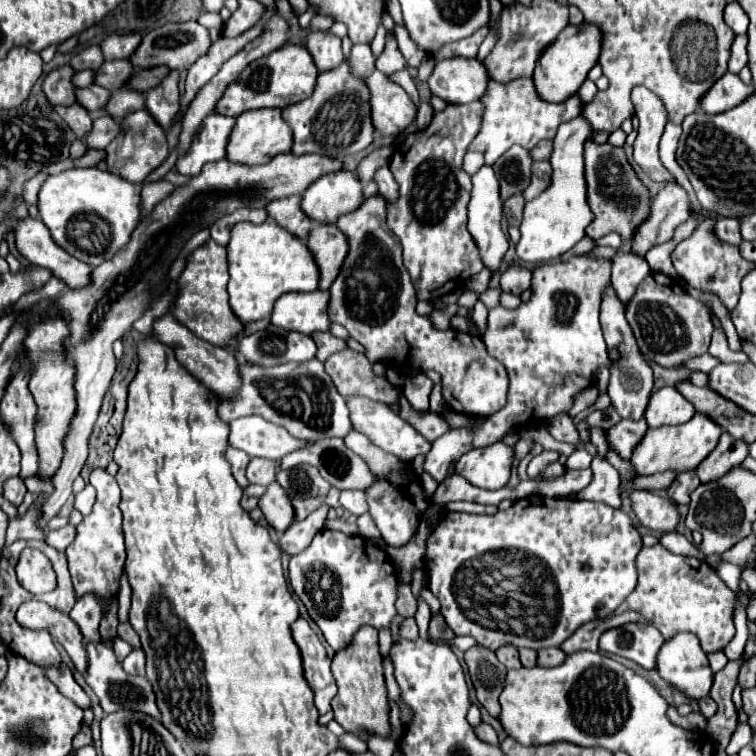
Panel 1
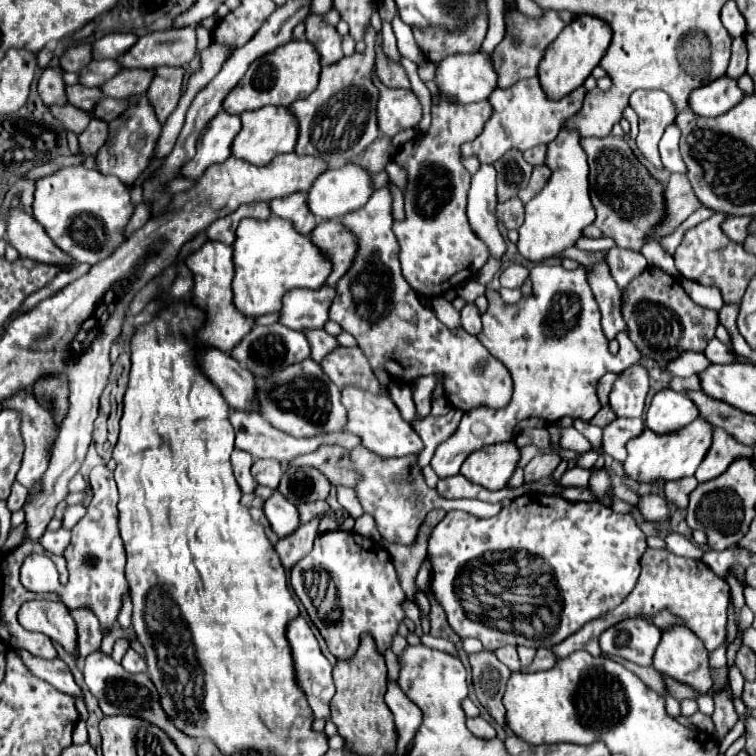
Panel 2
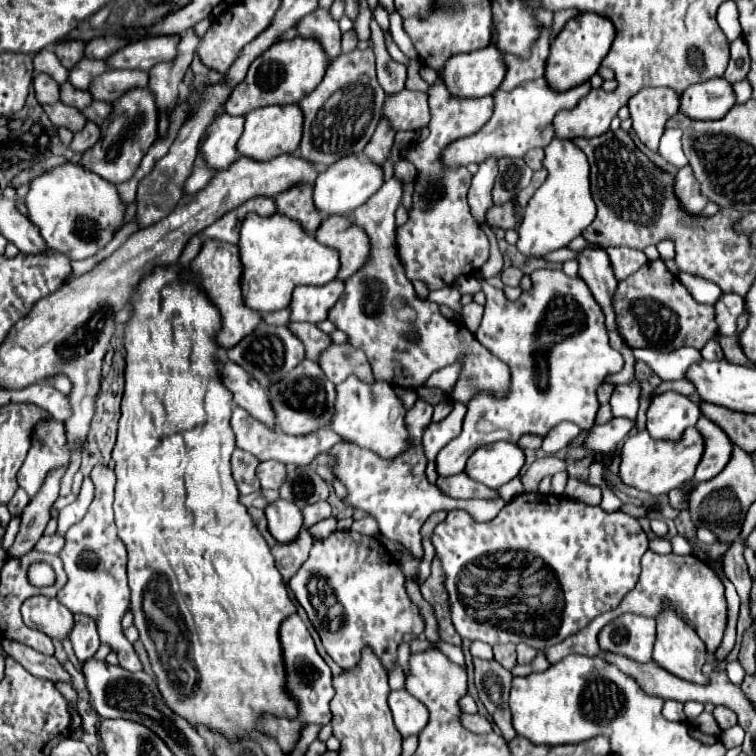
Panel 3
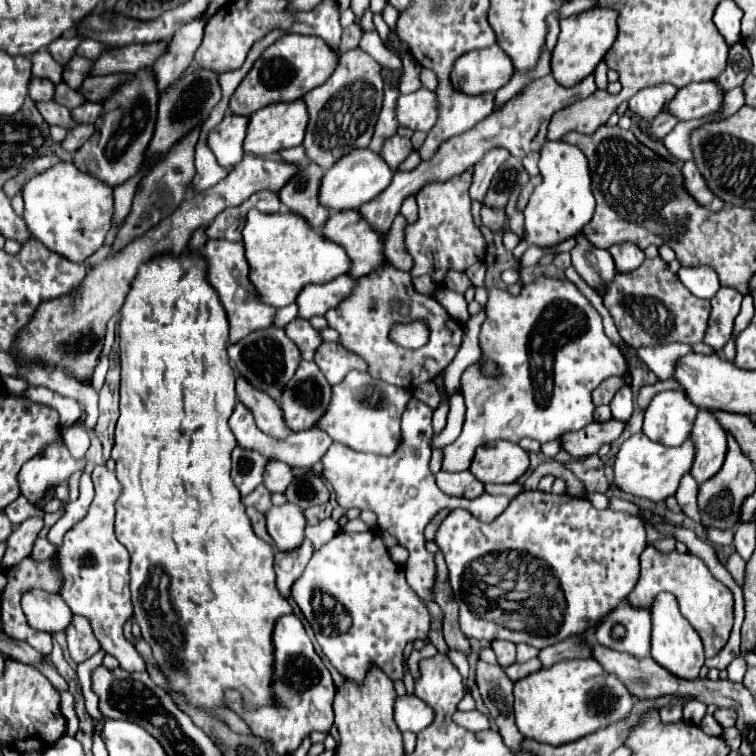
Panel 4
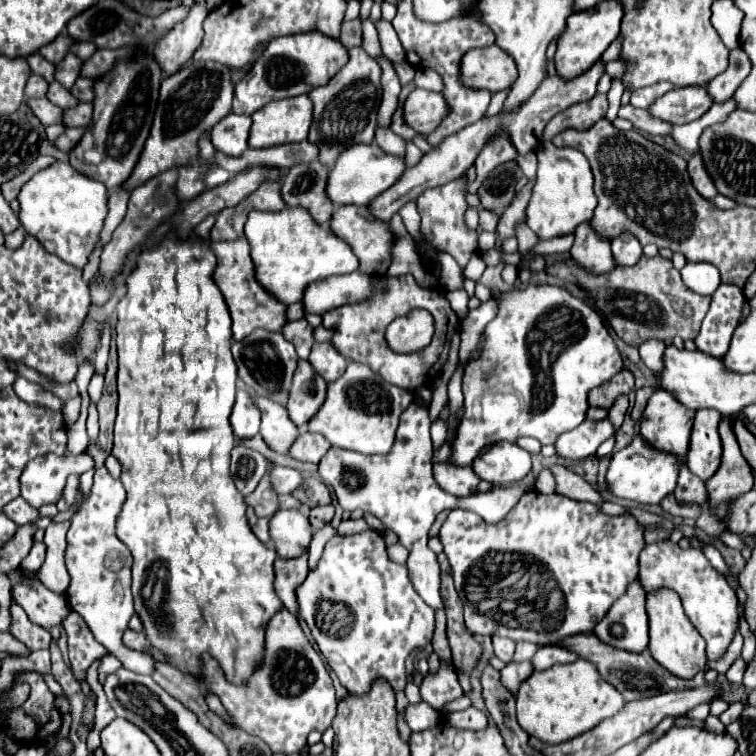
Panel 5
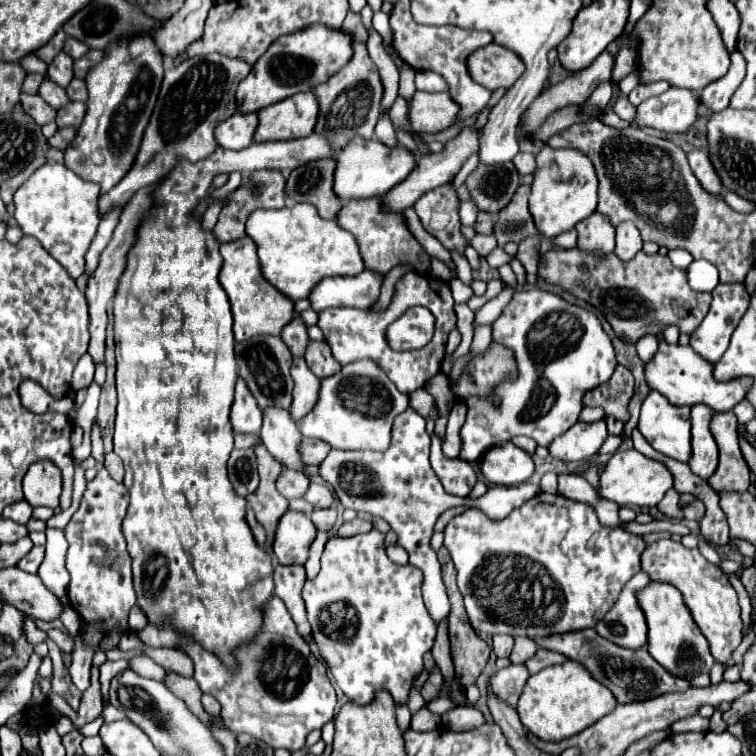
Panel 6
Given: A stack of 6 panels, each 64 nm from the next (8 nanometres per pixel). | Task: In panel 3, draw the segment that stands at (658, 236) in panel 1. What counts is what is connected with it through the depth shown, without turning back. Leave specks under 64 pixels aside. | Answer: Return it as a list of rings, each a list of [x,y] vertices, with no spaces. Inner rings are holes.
[[[688,164],[684,168],[680,168],[680,172],[676,174],[676,196],[688,212],[698,214],[708,204],[708,198],[704,198],[700,194],[700,184],[696,182],[692,168]]]

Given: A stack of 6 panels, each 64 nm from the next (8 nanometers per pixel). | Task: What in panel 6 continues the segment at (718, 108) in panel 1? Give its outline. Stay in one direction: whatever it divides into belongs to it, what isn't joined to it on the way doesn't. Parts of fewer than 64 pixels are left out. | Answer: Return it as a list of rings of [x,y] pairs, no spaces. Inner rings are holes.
[[[670,88],[664,94],[648,98],[648,102],[636,106],[636,116],[630,126],[662,132],[686,132],[698,118],[698,108],[698,92]]]

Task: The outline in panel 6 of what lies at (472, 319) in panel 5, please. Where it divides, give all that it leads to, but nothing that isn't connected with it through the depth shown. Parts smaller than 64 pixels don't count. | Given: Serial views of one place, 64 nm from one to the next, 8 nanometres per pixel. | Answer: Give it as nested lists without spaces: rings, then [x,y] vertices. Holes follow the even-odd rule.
[[[504,288],[496,298],[488,300],[488,302],[476,312],[474,324],[492,324],[492,322],[498,318],[498,314],[502,312],[502,308],[510,302],[512,294],[514,294],[512,288]]]

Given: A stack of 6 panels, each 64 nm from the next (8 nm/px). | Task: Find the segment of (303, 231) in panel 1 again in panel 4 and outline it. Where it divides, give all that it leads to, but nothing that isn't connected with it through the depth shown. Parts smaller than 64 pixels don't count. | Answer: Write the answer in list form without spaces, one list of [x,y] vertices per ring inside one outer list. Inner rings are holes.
[[[308,162],[300,166],[300,170],[296,170],[296,178],[292,178],[292,182],[288,182],[288,186],[278,192],[280,202],[292,212],[304,216],[308,224],[318,232],[326,224],[330,214],[328,210],[324,210],[324,206],[320,206],[320,202],[316,202],[322,176],[324,170],[314,162]]]

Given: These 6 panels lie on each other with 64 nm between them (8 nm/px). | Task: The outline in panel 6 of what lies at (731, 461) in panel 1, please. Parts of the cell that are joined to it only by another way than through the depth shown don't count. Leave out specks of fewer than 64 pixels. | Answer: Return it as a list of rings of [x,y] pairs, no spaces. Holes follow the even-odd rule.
[[[704,404],[692,406],[690,418],[692,418],[692,458],[690,458],[690,468],[694,474],[700,478],[708,480],[716,466],[718,466],[718,446],[708,430],[712,410]]]

